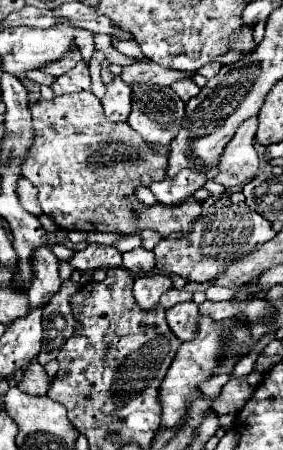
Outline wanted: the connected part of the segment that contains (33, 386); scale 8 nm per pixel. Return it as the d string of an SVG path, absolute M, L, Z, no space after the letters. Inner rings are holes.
M33 361L33 363L25 369L23 379L19 381L17 387L19 387L23 393L27 393L27 395L45 395L47 389L49 389L49 383L51 383L51 379L49 379L49 375L45 373L45 369L43 369L37 361Z

